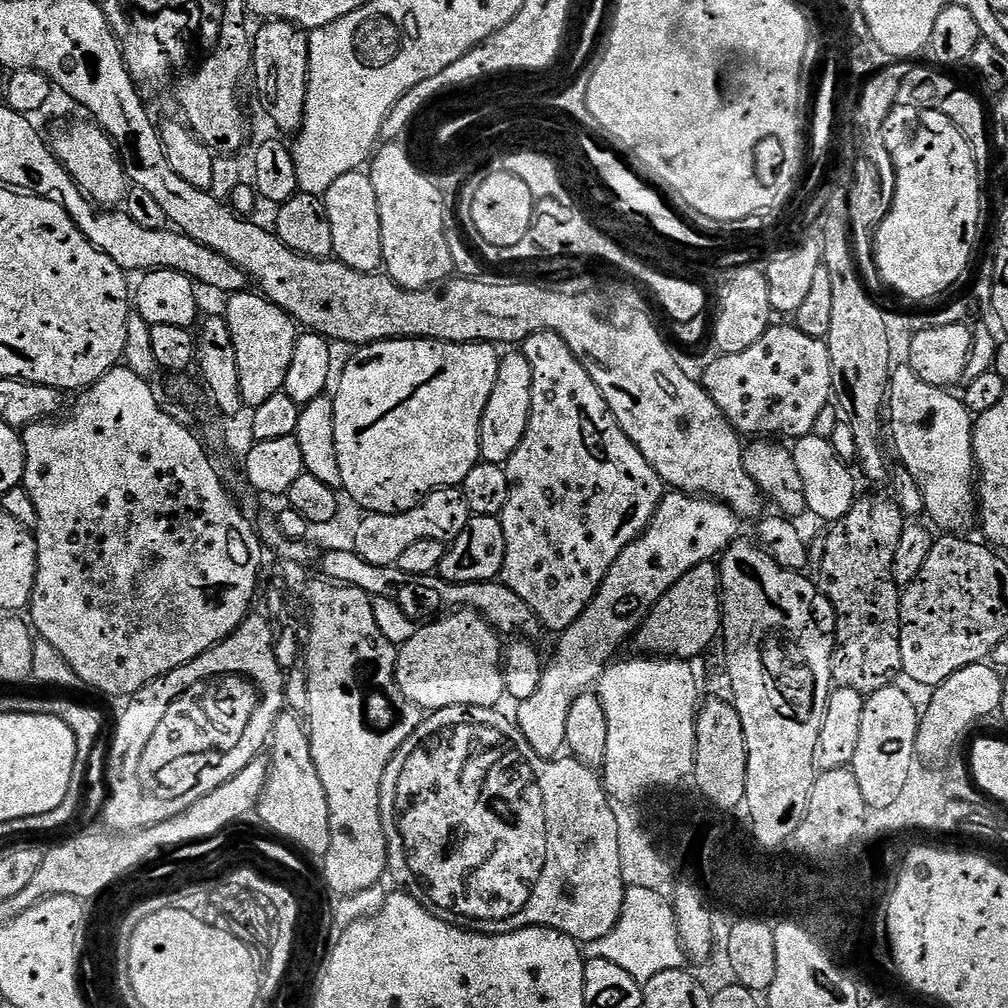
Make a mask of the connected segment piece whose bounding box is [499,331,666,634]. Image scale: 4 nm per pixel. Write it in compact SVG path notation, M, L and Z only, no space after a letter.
M536 332L524 341L522 351L530 362L530 370L534 370L532 409L530 410L530 422L526 426L526 434L522 438L522 446L518 446L518 450L514 450L514 454L506 465L510 494L506 498L503 512L499 515L506 540L505 562L501 568L499 579L510 590L514 590L514 594L518 594L518 598L522 598L522 602L526 602L526 606L530 606L530 610L534 610L534 614L547 631L549 628L553 634L559 634L575 622L578 614L582 614L582 610L586 610L586 606L602 586L610 566L614 566L618 554L622 554L622 550L626 546L633 544L644 533L644 529L654 518L660 501L666 495L666 485L660 475L650 466L650 462L646 462L646 458L642 458L638 446L634 446L634 442L630 442L630 438L626 438L626 434L622 430L622 426L618 426L610 406L606 406L606 398L602 398L602 390L598 390L598 386L594 386L594 378L590 378L586 366L582 366L582 362L578 362L578 358L574 358L570 346L566 346L566 342L562 342L562 338L557 332Z

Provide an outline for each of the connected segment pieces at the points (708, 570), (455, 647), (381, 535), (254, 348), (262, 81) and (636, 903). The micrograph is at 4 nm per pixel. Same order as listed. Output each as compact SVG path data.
M709 562L694 566L662 598L652 607L652 613L647 620L640 625L635 637L634 644L641 648L641 653L651 654L656 658L675 658L685 662L695 661L695 656L700 656L712 643L717 643L722 632L722 605L720 603L720 570L715 563Z
M457 610L447 613L423 626L417 627L414 638L410 642L399 645L398 655L396 657L396 684L402 690L402 694L410 702L414 702L421 710L435 710L437 708L449 708L455 704L462 706L482 706L483 708L496 708L500 699L505 699L504 690L504 664L502 663L502 644L500 648L501 637L491 624L486 623L477 612L471 610Z
M459 487L439 488L434 490L418 506L398 514L378 514L373 512L365 515L364 521L356 528L356 551L363 560L374 566L391 568L396 565L398 558L414 542L433 540L448 546L472 520L470 506L466 506L466 498Z
M255 291L237 292L229 300L232 301L228 304L226 319L234 338L234 354L238 354L240 393L245 405L254 409L262 406L266 398L274 398L274 394L283 392L290 358L294 358L298 325L278 305L271 304L267 296Z
M284 20L261 23L252 40L252 70L264 112L284 132L295 134L304 121L308 93L308 32Z
M627 889L622 914L614 930L610 930L606 938L587 941L586 956L588 960L614 962L614 966L622 966L630 978L641 982L654 978L654 974L662 974L662 970L684 968L686 955L676 925L673 901L651 890Z

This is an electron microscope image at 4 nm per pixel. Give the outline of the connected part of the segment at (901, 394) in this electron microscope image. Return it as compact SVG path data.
M907 366L897 367L890 377L890 387L886 397L887 407L892 412L892 424L890 420L890 440L896 443L896 452L900 455L899 463L914 478L914 482L918 486L918 490L924 499L924 511L927 519L944 534L964 534L967 528L977 527L978 524L978 484L974 479L974 473L977 471L976 455L972 452L972 430L974 427L974 417L969 412L968 407L964 405L963 399L959 395L951 396L953 393L947 388L939 388L938 386L930 386L930 382L922 382L922 378L918 378L914 374L914 370Z

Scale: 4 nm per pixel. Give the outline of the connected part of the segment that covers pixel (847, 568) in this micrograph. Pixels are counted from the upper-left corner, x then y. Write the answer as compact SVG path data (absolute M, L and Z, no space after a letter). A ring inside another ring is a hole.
M864 496L857 499L850 514L831 525L832 533L824 540L824 561L820 564L818 588L832 603L836 615L832 678L841 688L858 690L864 697L889 687L901 671L902 646L900 645L900 597L902 590L894 582L894 553L898 551L898 538L906 523L903 510L895 499L884 496Z

